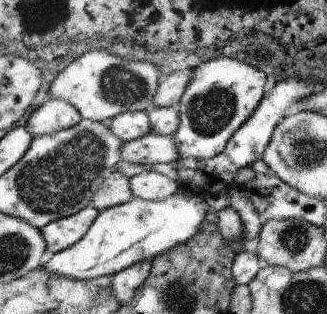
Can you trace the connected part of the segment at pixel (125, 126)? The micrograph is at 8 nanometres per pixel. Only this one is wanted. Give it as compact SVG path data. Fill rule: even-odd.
M145 110L127 111L107 121L111 132L122 142L146 135L151 128L150 114Z

